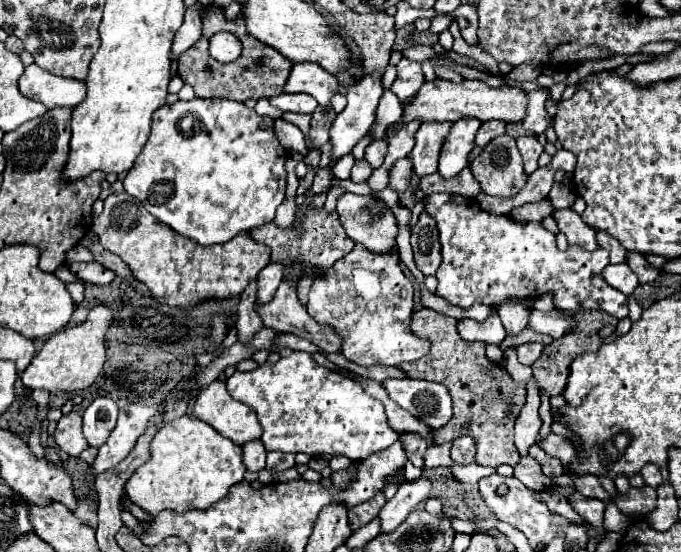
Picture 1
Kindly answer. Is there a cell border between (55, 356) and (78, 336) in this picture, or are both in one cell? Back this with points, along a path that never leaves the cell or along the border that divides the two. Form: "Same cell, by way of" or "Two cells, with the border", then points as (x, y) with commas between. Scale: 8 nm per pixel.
Same cell, by way of (59, 347)

